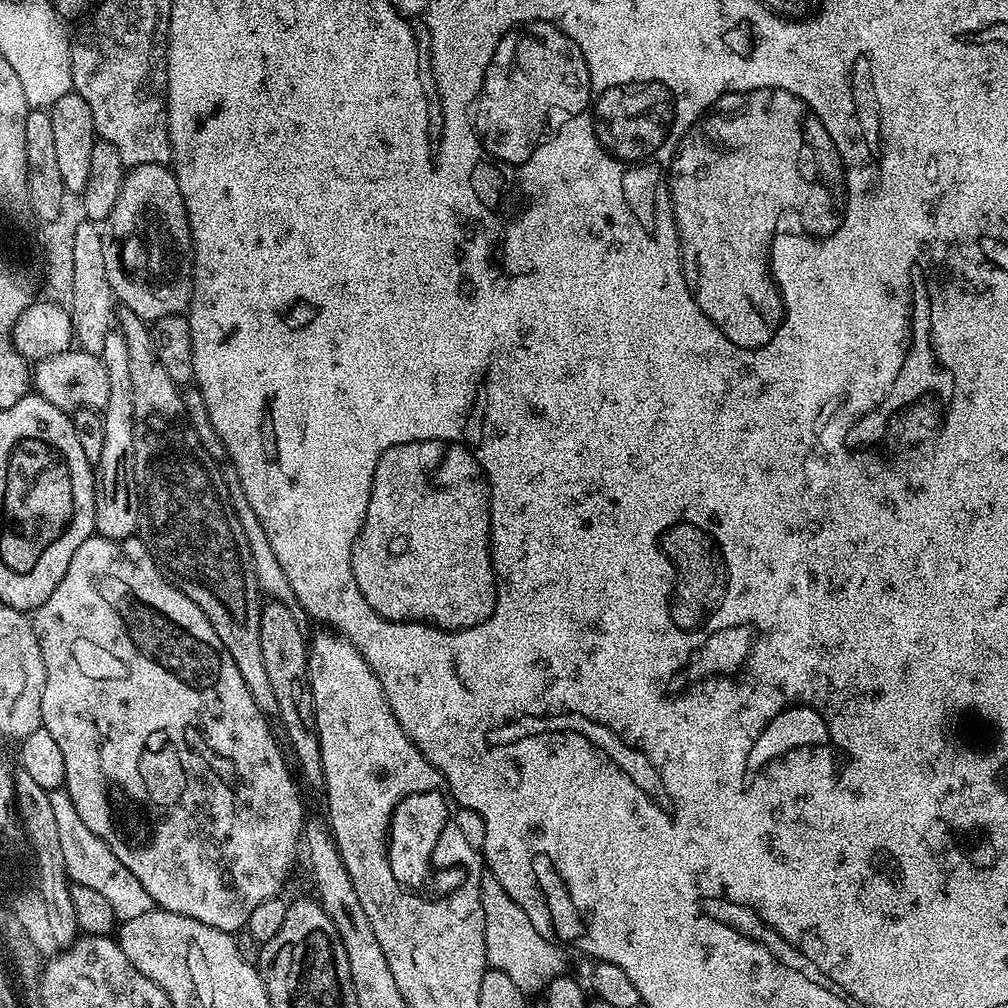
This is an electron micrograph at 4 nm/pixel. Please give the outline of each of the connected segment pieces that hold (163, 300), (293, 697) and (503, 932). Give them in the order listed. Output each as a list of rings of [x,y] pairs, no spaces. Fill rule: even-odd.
[[[162,164],[131,169],[125,175],[106,227],[102,232],[105,270],[115,299],[146,322],[181,315],[192,302],[192,231],[180,201],[175,171]]]
[[[269,599],[260,610],[260,637],[262,638],[262,662],[266,662],[266,674],[270,674],[270,686],[274,689],[274,698],[278,698],[278,720],[284,723],[284,732],[296,754],[296,762],[304,771],[308,784],[317,790],[324,787],[324,767],[322,750],[316,729],[314,698],[308,681],[309,641],[304,640],[300,629],[300,620],[291,612],[287,603]]]
[[[487,870],[480,874],[480,897],[486,918],[484,937],[489,965],[510,974],[510,979],[526,994],[532,994],[535,988],[543,989],[561,971],[557,945],[534,930],[534,922],[526,918],[526,910],[513,902],[510,894],[502,890],[502,882]]]

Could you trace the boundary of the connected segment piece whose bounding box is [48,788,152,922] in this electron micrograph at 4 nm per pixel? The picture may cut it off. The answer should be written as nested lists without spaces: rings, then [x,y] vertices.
[[[55,789],[49,791],[50,804],[54,811],[54,819],[59,835],[60,848],[62,849],[64,864],[66,866],[69,879],[86,888],[91,888],[100,893],[110,902],[115,917],[119,921],[136,918],[152,909],[152,903],[145,888],[126,866],[118,861],[117,855],[104,842],[100,836],[94,834],[89,829],[82,818],[78,815],[78,810],[74,809],[73,800],[70,798],[67,789]]]

